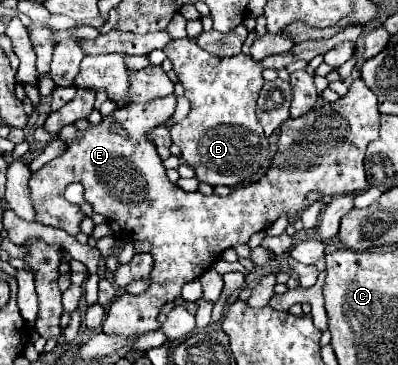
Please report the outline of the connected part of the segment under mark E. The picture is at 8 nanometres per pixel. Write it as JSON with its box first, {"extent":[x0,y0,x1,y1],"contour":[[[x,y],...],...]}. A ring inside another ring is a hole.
{"extent":[30,80,380,336],"contour":[[[354,80],[348,94],[344,98],[340,98],[338,102],[324,104],[322,108],[310,110],[300,118],[286,120],[286,124],[282,124],[282,128],[280,128],[278,152],[276,152],[266,176],[260,178],[260,182],[256,182],[256,184],[234,190],[226,198],[220,198],[216,194],[204,196],[202,192],[184,192],[182,188],[178,188],[176,184],[172,184],[168,180],[162,160],[156,152],[156,146],[146,138],[146,134],[152,128],[156,128],[158,124],[162,124],[164,120],[168,120],[174,114],[174,108],[176,108],[174,94],[166,96],[162,100],[152,100],[150,104],[126,104],[126,106],[118,108],[112,116],[102,118],[102,122],[98,126],[92,126],[86,132],[80,132],[78,142],[70,144],[62,156],[50,160],[46,166],[42,166],[38,172],[34,172],[30,178],[30,190],[32,190],[30,196],[32,196],[34,208],[36,208],[36,220],[40,224],[62,228],[72,236],[76,236],[80,232],[78,226],[84,218],[84,212],[80,210],[80,206],[64,200],[66,186],[72,182],[80,182],[86,190],[84,192],[86,202],[92,206],[92,210],[96,214],[106,216],[106,220],[114,232],[114,238],[118,238],[122,242],[148,240],[152,244],[154,265],[152,274],[150,274],[150,278],[152,278],[150,288],[144,294],[130,296],[130,298],[124,298],[124,294],[122,294],[120,298],[116,298],[110,304],[106,318],[102,322],[102,332],[106,332],[106,334],[138,336],[148,330],[156,330],[160,326],[160,322],[156,320],[160,306],[170,300],[176,300],[186,282],[200,278],[212,266],[216,256],[220,258],[224,250],[228,250],[236,244],[246,244],[254,232],[260,232],[260,230],[268,228],[270,224],[274,224],[280,214],[292,216],[292,214],[300,212],[304,208],[304,198],[310,190],[318,190],[324,196],[338,196],[338,194],[362,192],[368,188],[368,180],[366,180],[366,172],[364,172],[364,152],[366,152],[368,142],[378,138],[380,112],[378,112],[376,94],[370,88],[366,88],[366,84],[362,80]],[[114,124],[122,126],[128,132],[128,138],[122,138],[120,134],[116,134],[112,130]]]}

